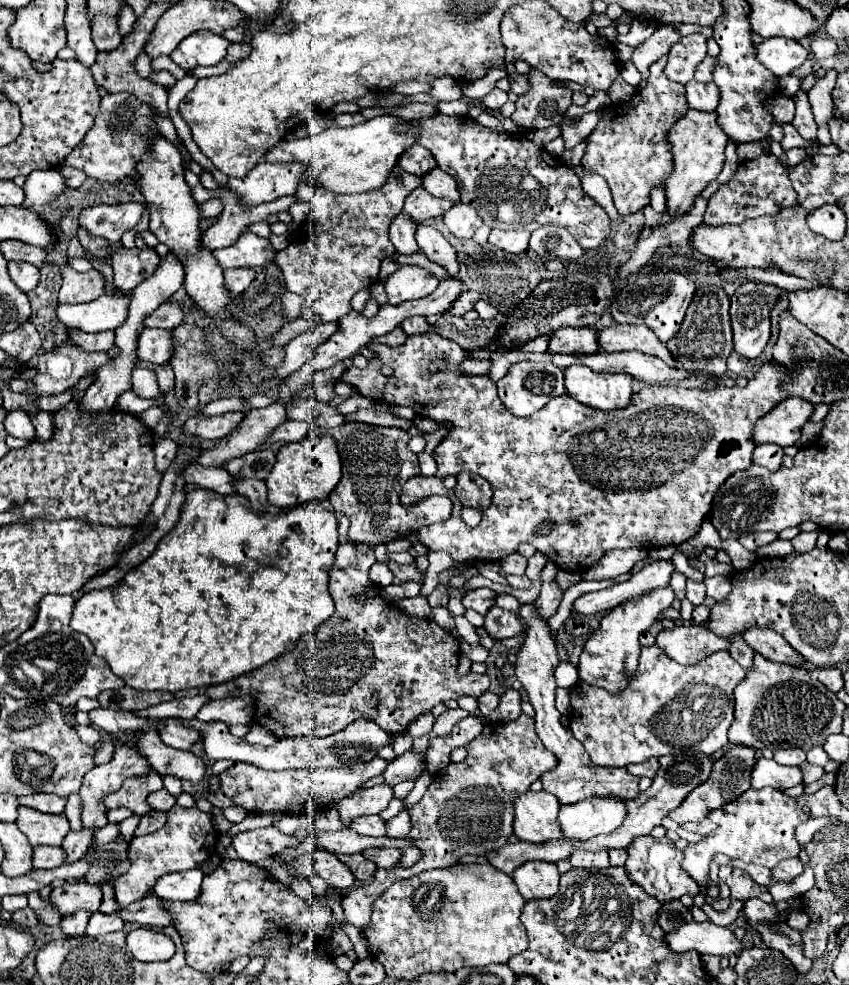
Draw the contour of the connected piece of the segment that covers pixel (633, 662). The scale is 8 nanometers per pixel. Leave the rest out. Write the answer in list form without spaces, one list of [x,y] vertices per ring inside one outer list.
[[[670,586],[656,588],[654,592],[648,592],[642,596],[642,600],[632,600],[632,604],[620,604],[618,608],[612,608],[600,622],[600,628],[590,634],[588,642],[584,644],[582,656],[580,656],[580,678],[586,684],[602,686],[608,692],[622,692],[622,688],[630,682],[630,676],[634,676],[634,668],[638,668],[638,656],[640,656],[640,634],[648,630],[660,616],[662,610],[666,610],[674,600],[674,592],[670,592]]]

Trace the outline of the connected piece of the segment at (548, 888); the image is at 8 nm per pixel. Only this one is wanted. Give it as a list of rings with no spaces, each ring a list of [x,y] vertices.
[[[528,862],[516,868],[512,878],[518,884],[518,890],[524,896],[524,900],[536,900],[536,898],[552,898],[558,892],[560,872],[556,864]]]

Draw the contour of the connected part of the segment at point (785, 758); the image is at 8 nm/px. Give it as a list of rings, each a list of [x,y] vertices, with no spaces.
[[[792,748],[792,750],[776,750],[774,752],[774,760],[778,764],[786,764],[786,766],[800,766],[806,760],[806,754],[800,748]]]

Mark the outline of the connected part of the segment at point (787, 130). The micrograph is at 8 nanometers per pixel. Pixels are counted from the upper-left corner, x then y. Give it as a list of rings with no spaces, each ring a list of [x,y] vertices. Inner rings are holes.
[[[784,124],[782,128],[784,128],[784,138],[782,138],[780,144],[782,144],[784,150],[789,150],[794,147],[807,148],[813,144],[819,144],[818,140],[811,142],[804,140],[802,136],[798,136],[798,132],[792,128],[792,124]]]

